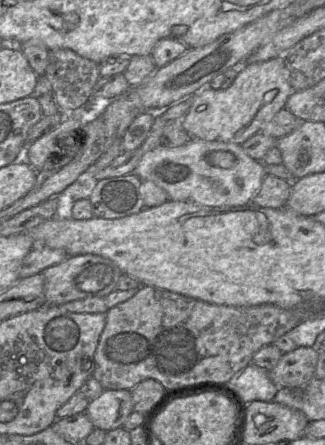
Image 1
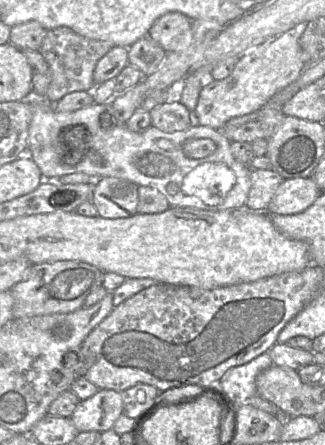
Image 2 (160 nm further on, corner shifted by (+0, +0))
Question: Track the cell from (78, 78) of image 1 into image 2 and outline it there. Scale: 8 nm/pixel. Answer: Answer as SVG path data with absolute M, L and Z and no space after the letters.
M68 27L48 29L39 49L51 73L51 82L44 100L54 104L71 92L93 91L96 86L93 78L96 64L114 46L110 41L84 37Z

